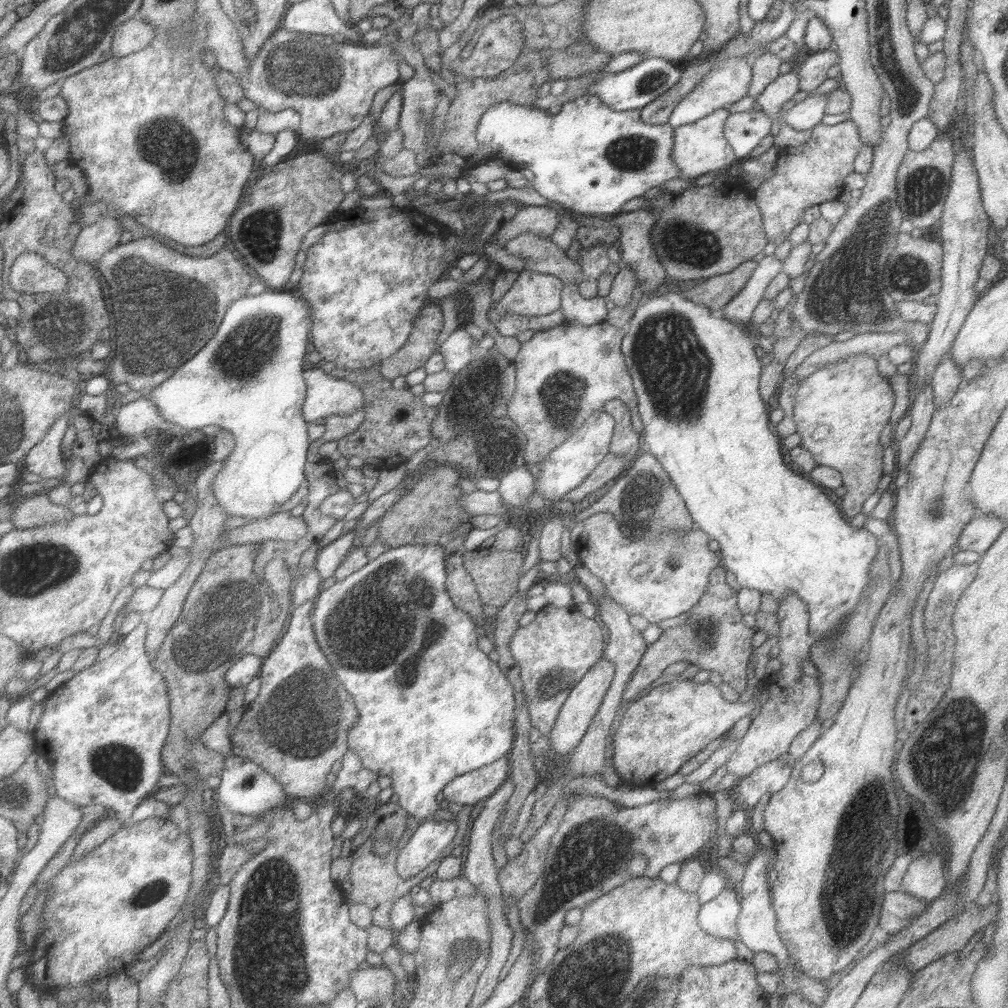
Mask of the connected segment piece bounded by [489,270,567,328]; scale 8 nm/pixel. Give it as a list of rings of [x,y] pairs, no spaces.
[[[523,270],[513,288],[497,304],[493,304],[489,320],[497,328],[497,324],[501,324],[501,318],[509,314],[529,318],[549,316],[561,310],[565,286],[567,284],[559,276]]]

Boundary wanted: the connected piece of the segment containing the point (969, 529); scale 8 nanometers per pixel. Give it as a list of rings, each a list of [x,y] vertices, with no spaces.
[[[977,512],[971,518],[971,522],[965,524],[965,528],[961,530],[955,550],[973,550],[979,556],[983,556],[993,546],[993,542],[999,538],[1003,526],[1005,524],[1001,518]]]

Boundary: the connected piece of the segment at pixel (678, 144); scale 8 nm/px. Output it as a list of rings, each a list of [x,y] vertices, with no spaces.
[[[719,108],[697,122],[683,124],[673,130],[671,158],[679,168],[679,178],[697,178],[701,174],[725,174],[737,166],[739,160],[735,158],[735,152],[723,134],[723,124],[727,116],[729,116],[729,110]]]

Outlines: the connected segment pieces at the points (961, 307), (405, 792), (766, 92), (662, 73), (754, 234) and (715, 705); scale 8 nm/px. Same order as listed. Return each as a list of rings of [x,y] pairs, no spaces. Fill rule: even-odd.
[[[959,144],[955,150],[955,160],[953,160],[953,170],[951,170],[951,186],[949,194],[943,206],[941,214],[941,226],[937,228],[937,240],[943,246],[943,266],[941,266],[941,292],[935,296],[937,304],[937,314],[933,322],[929,324],[929,334],[925,344],[921,346],[919,354],[915,354],[915,376],[917,376],[917,386],[923,382],[929,382],[933,378],[933,372],[943,360],[947,352],[951,352],[953,340],[959,334],[967,314],[979,300],[979,292],[975,292],[975,282],[979,278],[979,270],[983,266],[983,258],[989,252],[991,246],[991,220],[983,210],[983,200],[981,200],[981,186],[979,186],[979,176],[975,170],[973,162],[973,146],[969,144]]]
[[[431,544],[431,546],[401,546],[391,548],[387,554],[379,556],[377,560],[371,560],[363,570],[355,572],[347,580],[335,582],[335,586],[321,592],[315,608],[315,630],[317,638],[329,656],[333,668],[337,670],[337,676],[345,684],[345,688],[355,696],[357,706],[361,708],[361,722],[355,724],[355,728],[349,732],[349,744],[351,750],[357,750],[363,758],[363,764],[377,772],[379,776],[389,776],[393,780],[395,794],[401,798],[401,806],[409,812],[409,816],[417,818],[417,822],[433,824],[433,816],[439,810],[437,794],[443,794],[445,786],[453,782],[455,778],[475,772],[479,768],[485,768],[505,756],[509,756],[517,742],[517,688],[507,678],[501,664],[491,662],[489,656],[479,648],[479,624],[461,608],[457,608],[457,602],[453,602],[453,596],[449,594],[449,562],[447,562],[447,550],[443,544]]]
[[[789,72],[789,74],[777,76],[771,84],[767,84],[755,102],[761,106],[761,112],[769,120],[777,122],[777,112],[781,112],[783,104],[787,104],[795,92],[799,92],[799,78],[797,74]]]
[[[645,58],[645,62],[641,62],[639,66],[633,66],[625,72],[607,74],[597,84],[593,84],[589,88],[589,92],[591,92],[591,96],[597,94],[603,100],[603,104],[607,104],[615,112],[627,112],[627,110],[637,110],[637,108],[643,110],[645,106],[653,104],[653,100],[657,96],[661,96],[665,90],[673,88],[673,84],[677,84],[677,80],[681,80],[681,74],[683,72],[665,58]]]
[[[739,182],[723,184],[721,190],[711,188],[711,184],[701,188],[689,186],[683,192],[675,194],[673,204],[669,208],[661,208],[655,212],[657,212],[657,224],[653,228],[653,248],[657,250],[657,256],[665,266],[669,280],[703,280],[719,274],[729,274],[739,264],[763,252],[765,244],[769,244],[755,196],[747,188],[739,186]]]
[[[681,678],[667,682],[667,684],[661,684],[661,686],[653,688],[649,694],[645,692],[645,696],[641,700],[637,700],[637,702],[633,700],[633,704],[629,704],[625,708],[625,712],[621,714],[621,720],[617,724],[615,766],[617,766],[621,780],[627,784],[633,784],[637,788],[653,788],[655,784],[661,784],[669,776],[677,774],[683,768],[683,764],[687,764],[693,756],[697,756],[697,752],[701,752],[703,748],[711,748],[713,740],[717,740],[719,736],[725,736],[737,720],[749,716],[753,708],[757,708],[757,706],[761,708],[767,700],[769,700],[769,686],[767,684],[761,688],[759,698],[755,698],[755,700],[727,702],[723,698],[719,686],[713,686],[711,682],[695,684],[691,680],[681,680]]]

